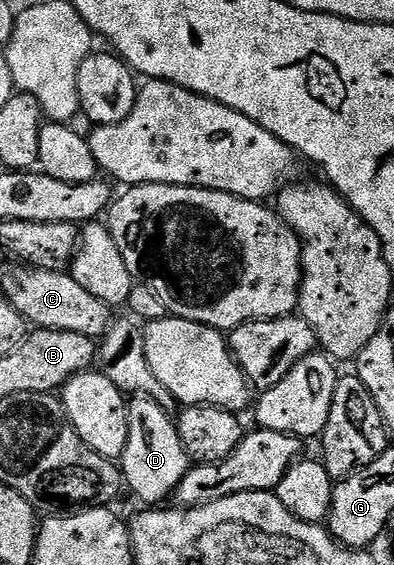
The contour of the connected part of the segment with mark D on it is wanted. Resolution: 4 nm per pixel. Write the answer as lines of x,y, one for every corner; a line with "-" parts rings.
135,395
130,398
127,406
129,411
129,439
125,443
125,451
121,458
121,472
126,488
131,488
131,493
139,501
144,501
144,506
155,507
166,497
170,498
178,489
181,479
185,479
189,468
187,452
181,447
181,435
175,426
176,418
166,409
151,398
150,395

